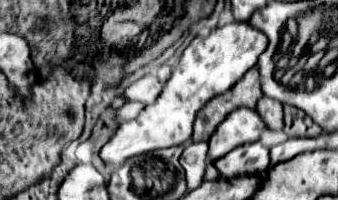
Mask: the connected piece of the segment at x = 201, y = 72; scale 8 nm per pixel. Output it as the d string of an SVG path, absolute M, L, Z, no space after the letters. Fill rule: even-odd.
M232 22L210 30L206 36L196 36L182 52L182 58L158 100L146 106L138 118L122 122L110 142L100 150L104 164L120 166L136 154L178 146L190 140L196 112L210 98L230 90L258 62L258 56L266 50L266 44L268 38L262 30L254 30L250 22Z

